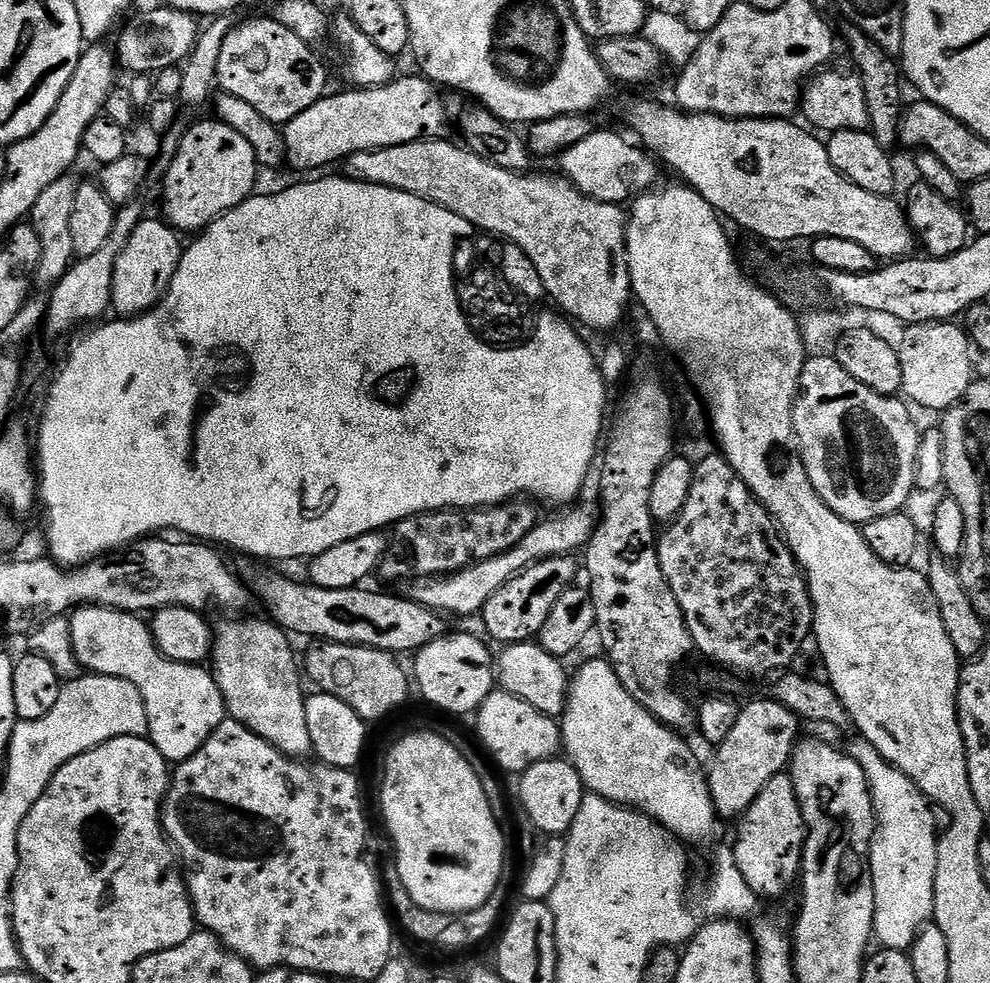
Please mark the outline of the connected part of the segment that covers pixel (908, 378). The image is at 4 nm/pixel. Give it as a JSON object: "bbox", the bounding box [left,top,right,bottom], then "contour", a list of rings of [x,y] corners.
{"bbox":[898,320,974,414],"contour":[[[943,320],[909,324],[903,331],[900,340],[898,339],[898,351],[902,362],[903,395],[917,409],[929,408],[937,414],[947,412],[949,408],[953,408],[963,400],[974,382],[972,341],[968,339],[967,333],[959,323]]]}

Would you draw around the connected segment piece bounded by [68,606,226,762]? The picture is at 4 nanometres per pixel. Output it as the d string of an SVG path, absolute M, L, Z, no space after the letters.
M81 606L68 620L72 649L81 669L97 676L117 676L135 686L146 706L147 739L165 760L188 760L226 718L224 699L207 667L166 658L150 635L149 625L140 620L135 612Z

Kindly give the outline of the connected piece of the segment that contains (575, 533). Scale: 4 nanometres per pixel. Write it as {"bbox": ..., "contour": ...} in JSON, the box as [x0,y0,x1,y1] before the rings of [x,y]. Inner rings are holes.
{"bbox":[406,503,598,616],"contour":[[[573,503],[561,507],[552,517],[541,519],[540,523],[506,554],[490,558],[486,562],[478,562],[474,566],[455,572],[452,576],[431,576],[428,580],[413,580],[407,585],[406,595],[409,600],[432,609],[433,612],[452,616],[472,616],[483,613],[486,602],[495,592],[502,590],[506,582],[510,582],[530,566],[548,560],[551,556],[572,556],[583,549],[596,529],[598,512],[588,504]],[[449,612],[449,613],[448,613]]]}

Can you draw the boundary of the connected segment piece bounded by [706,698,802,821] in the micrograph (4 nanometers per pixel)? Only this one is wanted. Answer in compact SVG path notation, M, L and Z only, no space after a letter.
M765 698L753 704L744 704L738 714L738 723L730 729L726 740L715 749L712 769L707 769L710 798L716 807L717 817L735 821L762 794L762 786L770 782L779 772L789 767L792 753L797 747L796 735L802 727L795 712L779 704L777 700Z

